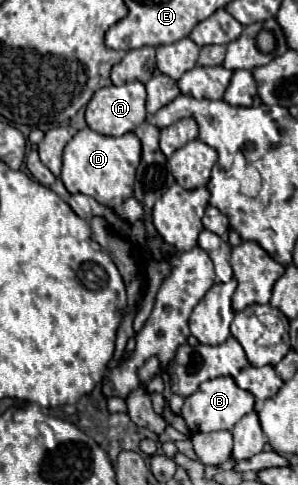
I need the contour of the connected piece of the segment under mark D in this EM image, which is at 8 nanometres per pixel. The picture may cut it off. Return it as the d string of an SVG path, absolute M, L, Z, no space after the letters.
M83 128L65 146L61 180L71 194L83 192L87 196L93 196L99 204L115 208L121 206L133 194L133 182L139 160L141 160L141 142L133 132L113 138L97 134L91 128Z

